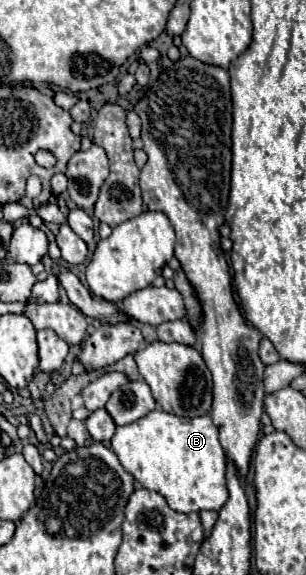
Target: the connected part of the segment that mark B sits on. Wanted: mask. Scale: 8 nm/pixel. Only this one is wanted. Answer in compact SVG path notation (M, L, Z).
M153 409L145 417L117 427L111 439L111 449L113 447L123 469L131 473L141 487L163 495L171 509L179 513L203 509L219 511L225 505L227 457L219 443L217 427L213 427L209 415L179 417L161 409Z

